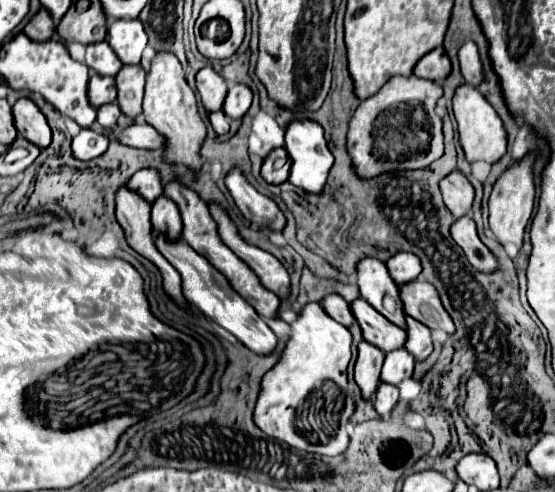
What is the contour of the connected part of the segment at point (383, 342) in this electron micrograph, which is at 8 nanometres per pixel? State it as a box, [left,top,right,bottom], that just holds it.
[351,299,407,351]

